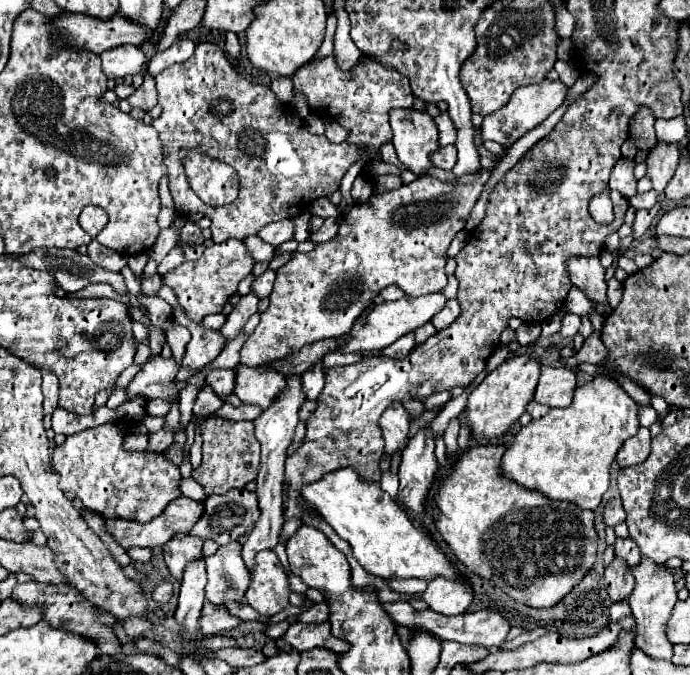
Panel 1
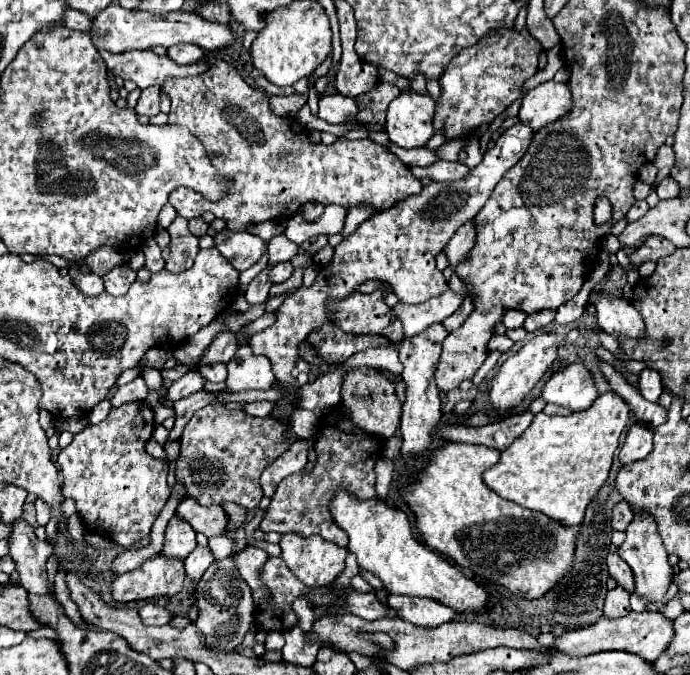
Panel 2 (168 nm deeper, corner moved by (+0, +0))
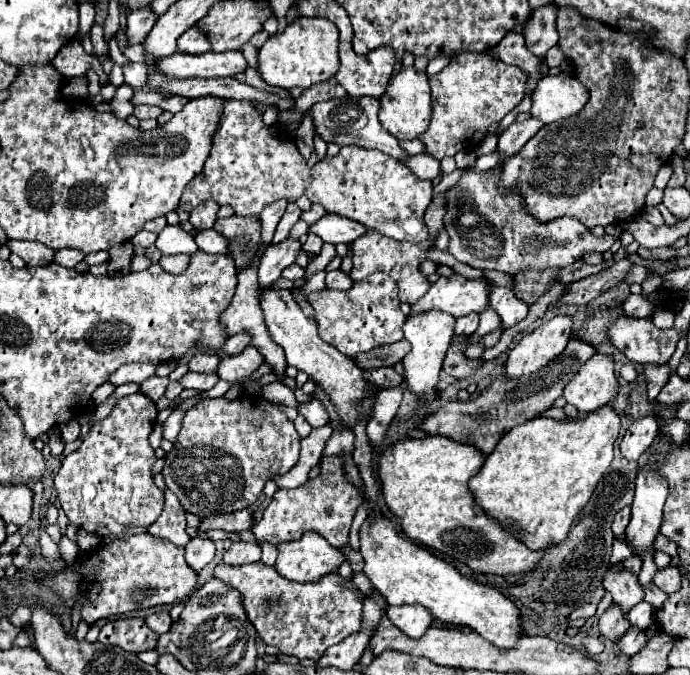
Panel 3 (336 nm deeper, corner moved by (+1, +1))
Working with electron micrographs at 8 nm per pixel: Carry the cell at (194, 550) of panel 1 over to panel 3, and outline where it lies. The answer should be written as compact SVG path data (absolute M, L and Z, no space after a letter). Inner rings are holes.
M162 473L154 476L154 483L165 494L164 511L162 515L148 527L148 531L156 537L168 539L178 547L184 547L190 537L186 533L186 519L184 519L184 509L178 501L178 497L174 497L174 493L165 487L164 477Z

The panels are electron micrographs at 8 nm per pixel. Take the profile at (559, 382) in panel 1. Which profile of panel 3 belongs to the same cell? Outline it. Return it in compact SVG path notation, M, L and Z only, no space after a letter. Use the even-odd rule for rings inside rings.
M594 355L582 369L570 379L562 397L578 411L590 413L612 399L618 393L618 381L614 375L614 361L610 355Z

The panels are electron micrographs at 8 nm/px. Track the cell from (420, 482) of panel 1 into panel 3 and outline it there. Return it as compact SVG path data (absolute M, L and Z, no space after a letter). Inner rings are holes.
M428 311L414 317L408 317L404 323L404 339L412 345L410 353L402 359L404 365L404 381L408 385L408 391L416 395L418 407L428 407L438 399L438 381L440 381L440 369L444 361L444 353L450 345L450 339L454 335L454 317L442 311Z

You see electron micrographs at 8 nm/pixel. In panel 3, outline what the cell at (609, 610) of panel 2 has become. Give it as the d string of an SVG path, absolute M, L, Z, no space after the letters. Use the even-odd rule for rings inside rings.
M610 605L602 617L600 617L600 623L598 623L598 629L604 637L608 637L610 641L616 641L618 637L622 637L622 633L626 633L626 629L630 627L630 621L628 621L628 615L622 613L622 609L618 609L618 605Z

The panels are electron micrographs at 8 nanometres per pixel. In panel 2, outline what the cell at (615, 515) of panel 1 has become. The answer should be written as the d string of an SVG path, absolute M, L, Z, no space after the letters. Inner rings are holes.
M625 500L619 502L619 506L615 506L613 510L613 530L625 530L631 520L633 520L631 506Z

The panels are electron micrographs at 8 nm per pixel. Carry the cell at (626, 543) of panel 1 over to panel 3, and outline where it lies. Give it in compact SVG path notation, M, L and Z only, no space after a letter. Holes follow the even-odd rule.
M608 569L602 585L606 591L612 593L614 603L618 603L624 613L628 613L636 603L644 599L644 587L638 583L638 577L628 569L622 571Z

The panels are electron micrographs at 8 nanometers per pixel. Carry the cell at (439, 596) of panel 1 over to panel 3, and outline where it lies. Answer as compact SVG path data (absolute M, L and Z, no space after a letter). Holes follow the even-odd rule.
M392 605L388 607L386 615L408 637L422 637L434 621L434 617L430 617L430 611L422 609L422 605Z

